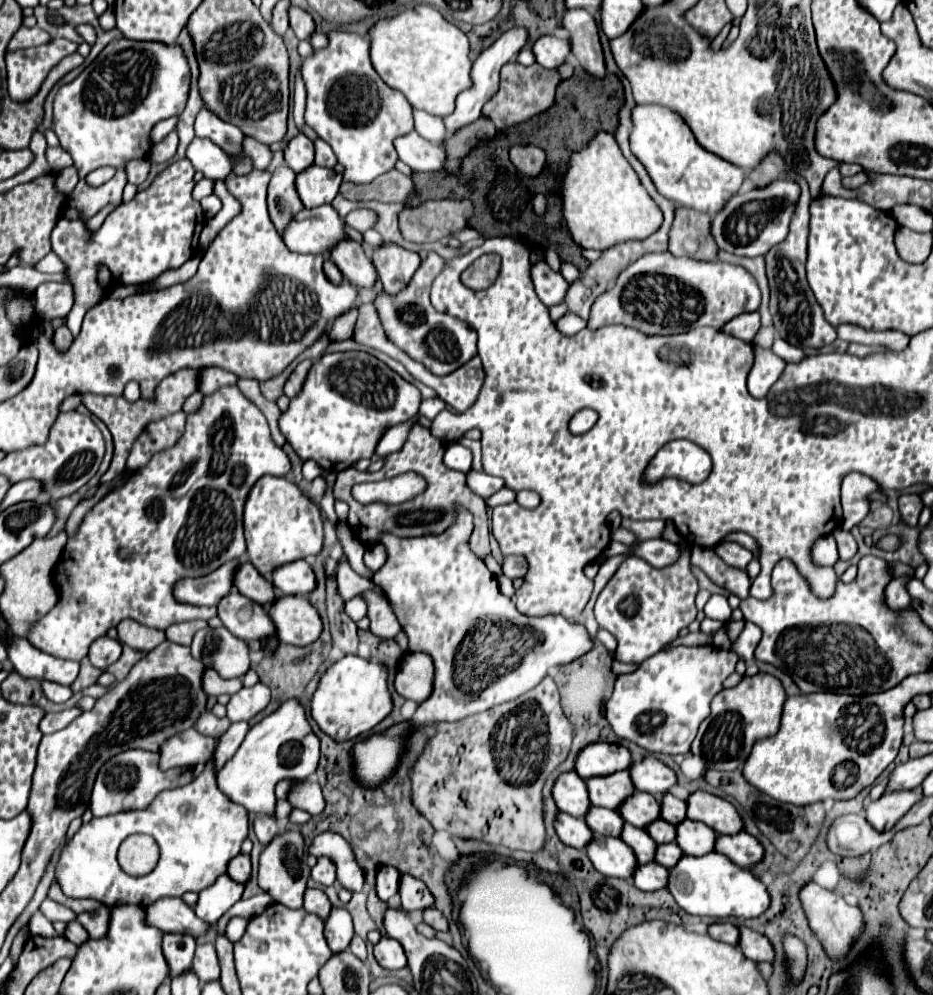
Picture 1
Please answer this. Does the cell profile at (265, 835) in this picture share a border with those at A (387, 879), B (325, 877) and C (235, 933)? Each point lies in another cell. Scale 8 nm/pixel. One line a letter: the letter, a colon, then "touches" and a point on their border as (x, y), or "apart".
A: apart
B: apart
C: apart

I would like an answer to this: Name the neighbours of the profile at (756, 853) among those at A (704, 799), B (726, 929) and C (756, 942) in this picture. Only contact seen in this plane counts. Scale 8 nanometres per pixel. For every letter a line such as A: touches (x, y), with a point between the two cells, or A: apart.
A: touches (731, 834)
B: apart
C: apart

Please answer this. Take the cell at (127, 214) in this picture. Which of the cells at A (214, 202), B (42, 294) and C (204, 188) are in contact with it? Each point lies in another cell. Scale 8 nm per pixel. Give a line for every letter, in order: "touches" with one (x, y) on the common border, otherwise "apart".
A: touches (202, 210)
B: touches (72, 297)
C: touches (192, 194)

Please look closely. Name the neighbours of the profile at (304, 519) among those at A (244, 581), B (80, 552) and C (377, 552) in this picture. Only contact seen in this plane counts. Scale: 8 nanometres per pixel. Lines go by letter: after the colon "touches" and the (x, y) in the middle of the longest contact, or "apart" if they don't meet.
A: touches (257, 570)
B: touches (245, 503)
C: apart

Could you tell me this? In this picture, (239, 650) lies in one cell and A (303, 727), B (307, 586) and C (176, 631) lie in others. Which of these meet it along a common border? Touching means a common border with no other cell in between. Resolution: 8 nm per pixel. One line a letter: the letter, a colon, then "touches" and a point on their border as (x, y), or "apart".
A: apart
B: apart
C: touches (195, 633)

